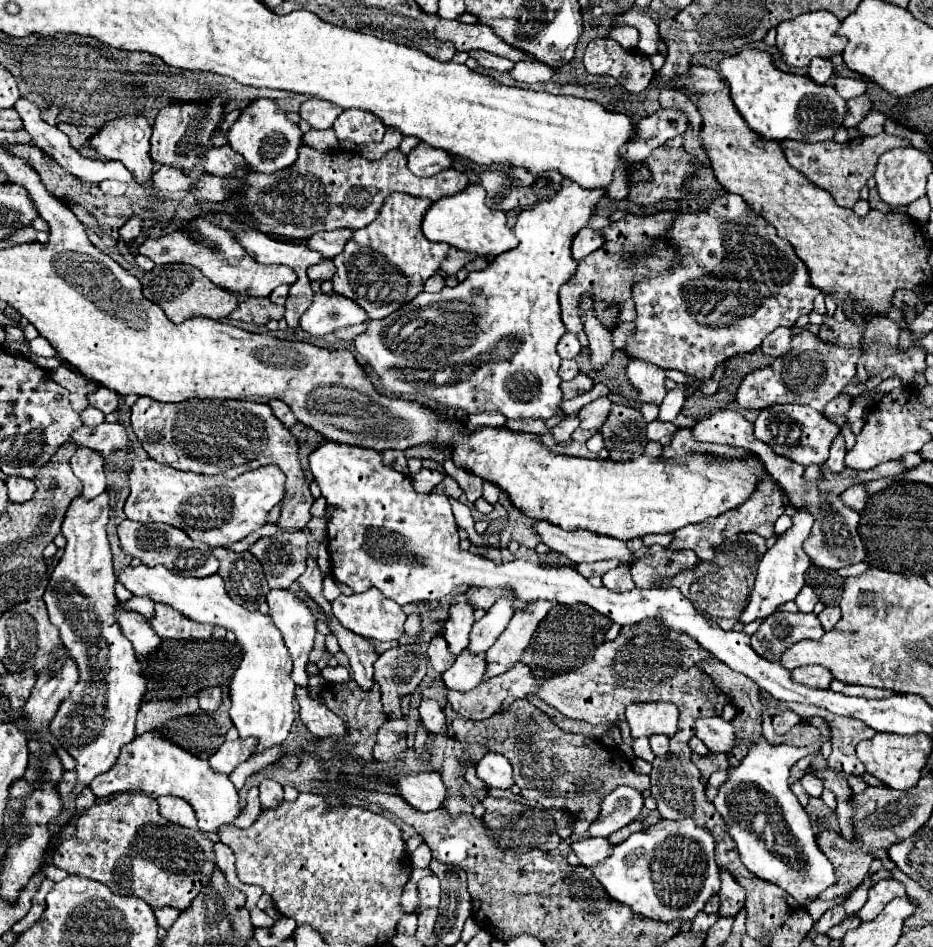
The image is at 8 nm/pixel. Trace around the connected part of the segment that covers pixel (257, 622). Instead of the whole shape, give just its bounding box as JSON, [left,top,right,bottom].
[117,565,293,757]

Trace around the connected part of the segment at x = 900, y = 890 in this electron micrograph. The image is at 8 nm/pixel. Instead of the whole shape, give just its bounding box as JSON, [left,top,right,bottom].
[859,879,905,921]

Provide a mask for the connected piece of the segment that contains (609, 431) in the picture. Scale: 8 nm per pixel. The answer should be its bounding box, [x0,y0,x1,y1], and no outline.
[599,403,647,461]

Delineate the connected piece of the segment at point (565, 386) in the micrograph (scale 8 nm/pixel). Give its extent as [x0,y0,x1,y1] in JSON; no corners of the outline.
[561,373,595,399]

